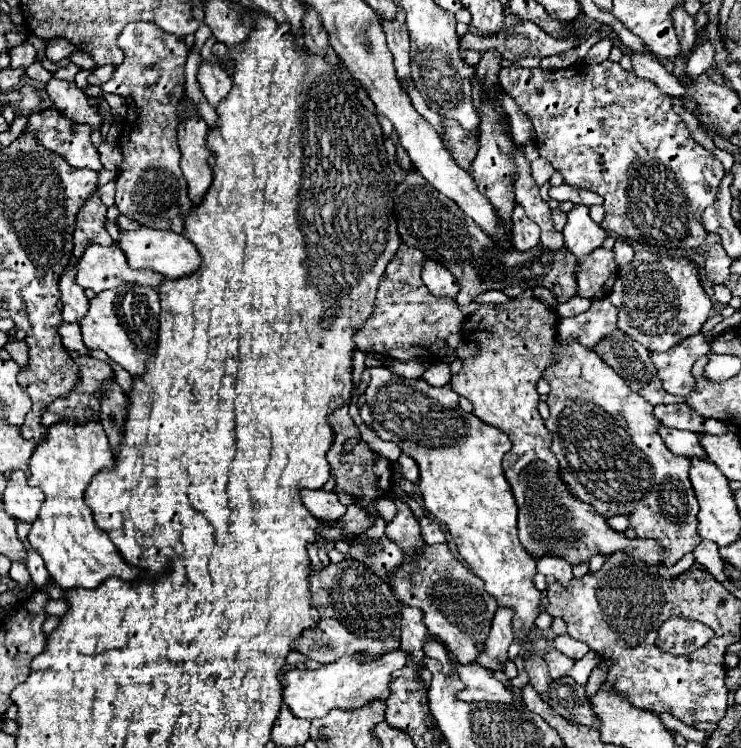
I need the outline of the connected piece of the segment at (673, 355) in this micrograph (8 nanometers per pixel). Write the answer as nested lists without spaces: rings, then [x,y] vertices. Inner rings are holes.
[[[702,334],[682,340],[680,344],[672,346],[672,350],[652,352],[650,356],[658,370],[658,378],[662,380],[662,388],[668,394],[678,394],[678,396],[690,394],[694,386],[692,366],[700,356],[708,352],[710,346]]]

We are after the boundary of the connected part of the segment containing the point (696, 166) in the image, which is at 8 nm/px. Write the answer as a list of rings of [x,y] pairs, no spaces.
[[[610,60],[600,64],[578,62],[564,70],[510,66],[502,68],[498,76],[502,88],[530,118],[540,156],[564,176],[566,184],[592,190],[604,198],[606,218],[600,226],[608,234],[652,246],[652,252],[670,256],[684,256],[704,242],[706,232],[700,216],[702,210],[716,200],[724,168],[710,150],[692,138],[686,122],[672,110],[672,102],[668,102],[652,82],[636,78],[634,70],[626,72],[620,64]]]

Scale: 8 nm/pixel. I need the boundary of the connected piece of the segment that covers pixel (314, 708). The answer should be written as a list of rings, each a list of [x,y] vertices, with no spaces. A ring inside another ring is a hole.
[[[394,650],[390,654],[384,654],[376,662],[360,662],[360,658],[356,656],[342,656],[332,664],[324,664],[320,670],[290,670],[284,674],[282,698],[296,718],[306,718],[306,720],[322,718],[332,708],[356,710],[376,698],[386,700],[386,696],[390,694],[388,690],[390,674],[402,668],[406,660],[408,654],[404,650]]]

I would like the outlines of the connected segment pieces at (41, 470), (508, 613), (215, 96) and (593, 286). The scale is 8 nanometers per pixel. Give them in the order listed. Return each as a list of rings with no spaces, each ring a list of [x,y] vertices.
[[[66,418],[62,422],[52,424],[44,440],[38,442],[32,458],[28,460],[30,468],[30,486],[42,488],[46,500],[40,508],[38,518],[32,524],[28,540],[32,548],[44,558],[46,568],[56,584],[64,590],[70,588],[96,588],[106,578],[122,578],[134,580],[142,578],[144,572],[122,562],[120,552],[110,542],[108,534],[102,532],[94,520],[90,508],[84,504],[84,488],[90,478],[106,470],[114,464],[114,456],[104,434],[100,420],[88,420],[86,424],[78,424],[76,418]]]
[[[498,608],[492,630],[488,634],[488,642],[478,656],[478,664],[484,664],[492,672],[502,672],[502,666],[508,660],[508,646],[514,640],[512,616],[514,612],[510,608]]]
[[[202,62],[198,68],[198,84],[202,94],[206,96],[206,100],[216,108],[220,104],[220,100],[230,92],[232,88],[232,78],[228,76],[228,72],[220,66],[220,64],[210,64],[210,62]]]
[[[596,248],[594,252],[584,256],[578,264],[580,272],[580,288],[578,294],[582,298],[606,298],[612,292],[612,286],[616,282],[618,266],[614,262],[614,252],[606,248]]]

